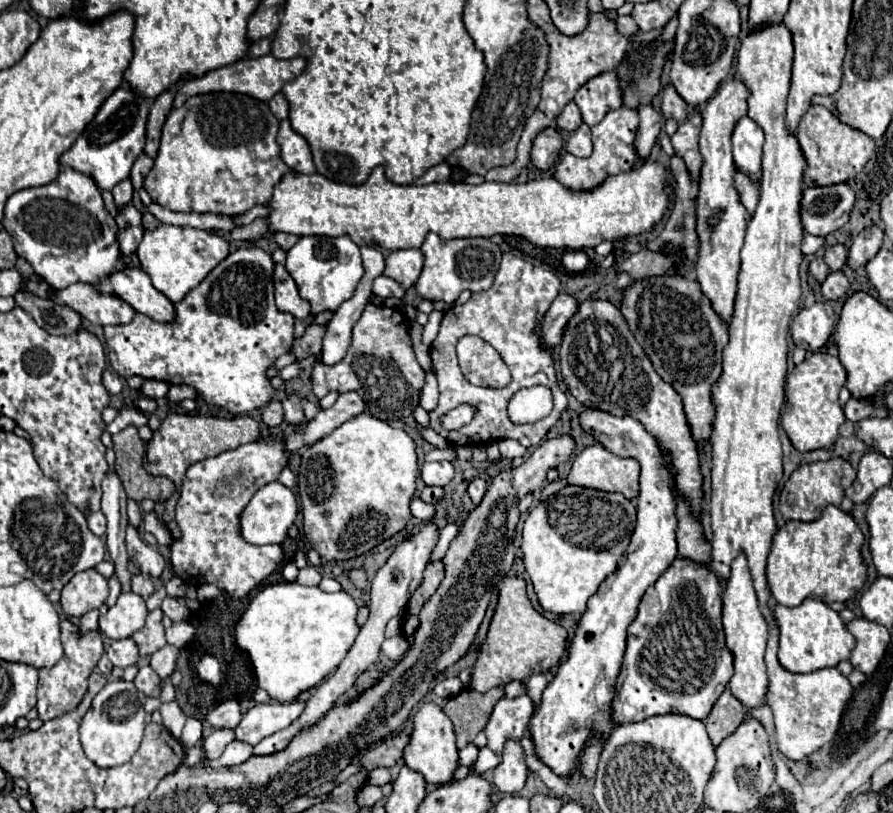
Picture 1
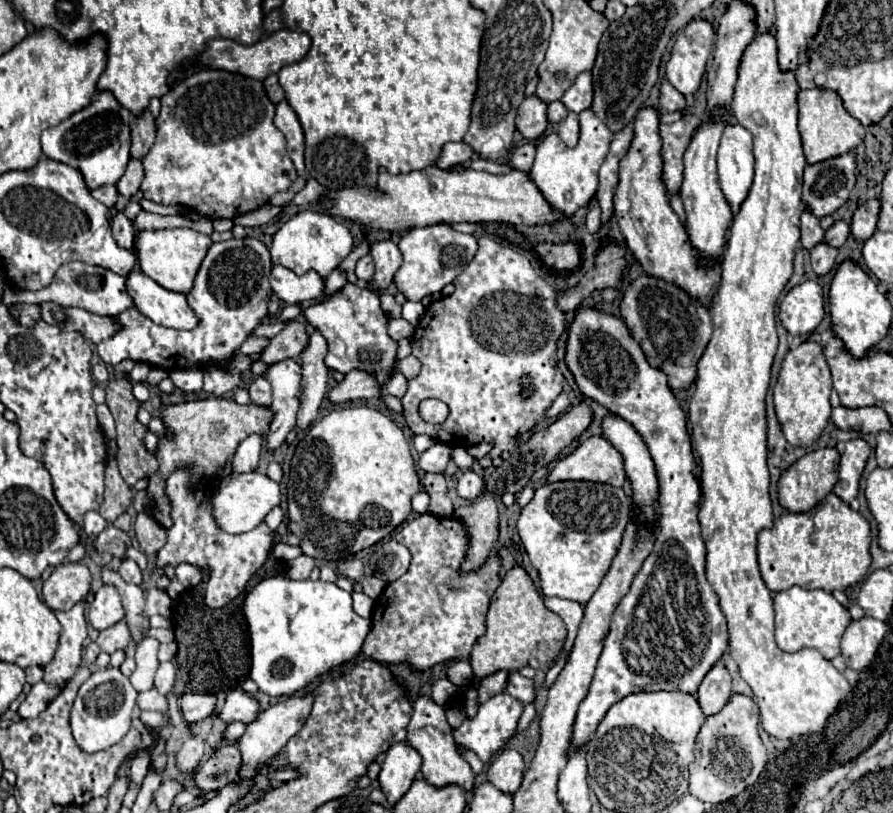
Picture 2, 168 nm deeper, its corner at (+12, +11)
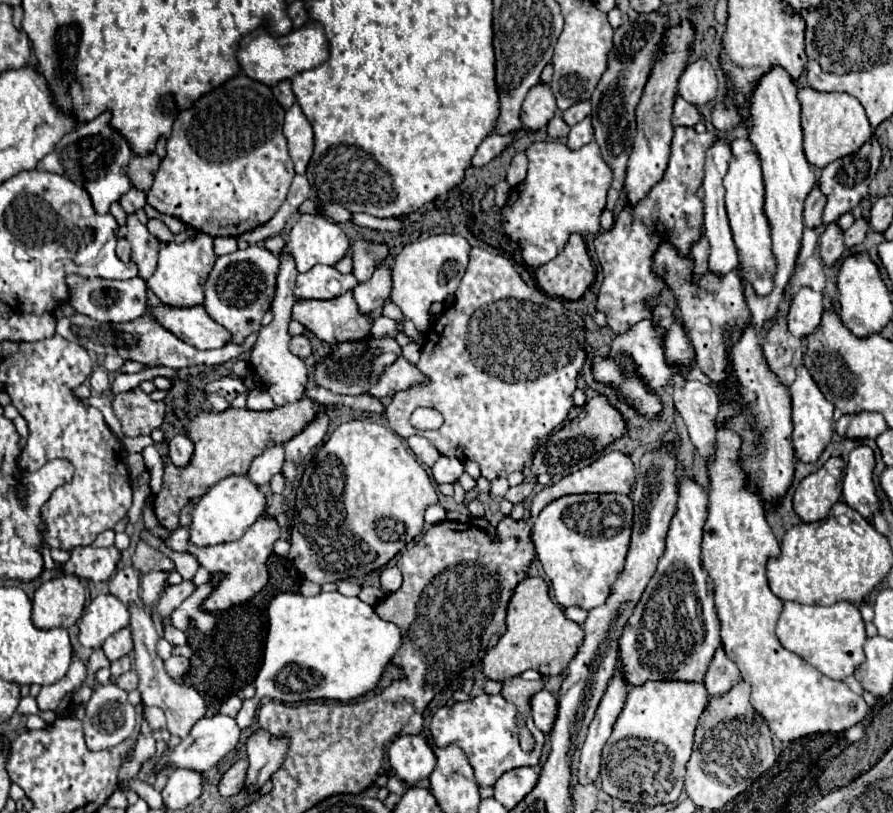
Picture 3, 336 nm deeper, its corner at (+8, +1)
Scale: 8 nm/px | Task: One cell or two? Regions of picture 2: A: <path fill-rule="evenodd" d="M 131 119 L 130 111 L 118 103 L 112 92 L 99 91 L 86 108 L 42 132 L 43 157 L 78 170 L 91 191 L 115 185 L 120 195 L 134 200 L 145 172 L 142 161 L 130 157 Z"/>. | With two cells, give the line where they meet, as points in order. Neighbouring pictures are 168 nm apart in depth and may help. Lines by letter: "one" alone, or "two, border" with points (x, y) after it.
A: two, border (131, 158), (127, 162), (123, 173), (115, 182), (115, 185)

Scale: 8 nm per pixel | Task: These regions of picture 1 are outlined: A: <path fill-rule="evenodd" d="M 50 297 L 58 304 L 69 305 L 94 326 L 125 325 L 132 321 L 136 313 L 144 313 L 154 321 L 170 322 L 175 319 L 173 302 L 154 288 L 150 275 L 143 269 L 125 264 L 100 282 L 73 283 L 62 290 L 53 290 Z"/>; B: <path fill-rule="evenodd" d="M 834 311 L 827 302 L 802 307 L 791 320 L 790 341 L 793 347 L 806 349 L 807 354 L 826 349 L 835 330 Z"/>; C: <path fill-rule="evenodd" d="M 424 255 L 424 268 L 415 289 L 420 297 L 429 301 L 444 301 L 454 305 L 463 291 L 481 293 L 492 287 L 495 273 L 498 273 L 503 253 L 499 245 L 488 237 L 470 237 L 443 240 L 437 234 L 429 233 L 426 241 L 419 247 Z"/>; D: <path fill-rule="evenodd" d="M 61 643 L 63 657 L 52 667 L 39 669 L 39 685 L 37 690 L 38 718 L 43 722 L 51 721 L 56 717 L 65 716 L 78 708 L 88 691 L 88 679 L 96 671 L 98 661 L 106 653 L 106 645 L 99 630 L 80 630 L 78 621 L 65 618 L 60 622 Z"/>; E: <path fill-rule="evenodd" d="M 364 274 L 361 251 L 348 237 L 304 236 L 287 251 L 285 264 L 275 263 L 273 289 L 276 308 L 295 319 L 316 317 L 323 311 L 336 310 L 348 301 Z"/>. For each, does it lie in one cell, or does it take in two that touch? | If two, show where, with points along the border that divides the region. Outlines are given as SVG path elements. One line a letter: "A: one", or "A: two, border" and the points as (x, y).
A: two, border (94, 284), (93, 286), (99, 292), (119, 296), (137, 312)
B: one
C: one
D: one
E: two, border (285, 264), (285, 269), (295, 282), (299, 295), (309, 304), (311, 314)

